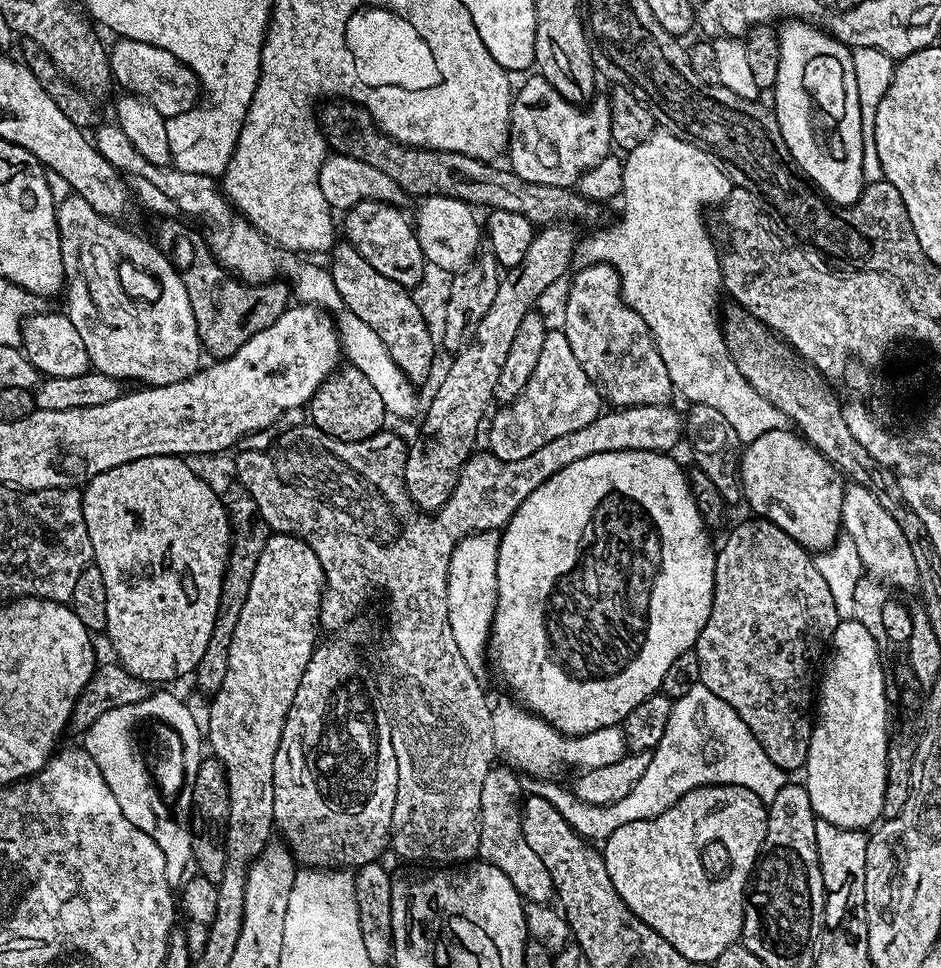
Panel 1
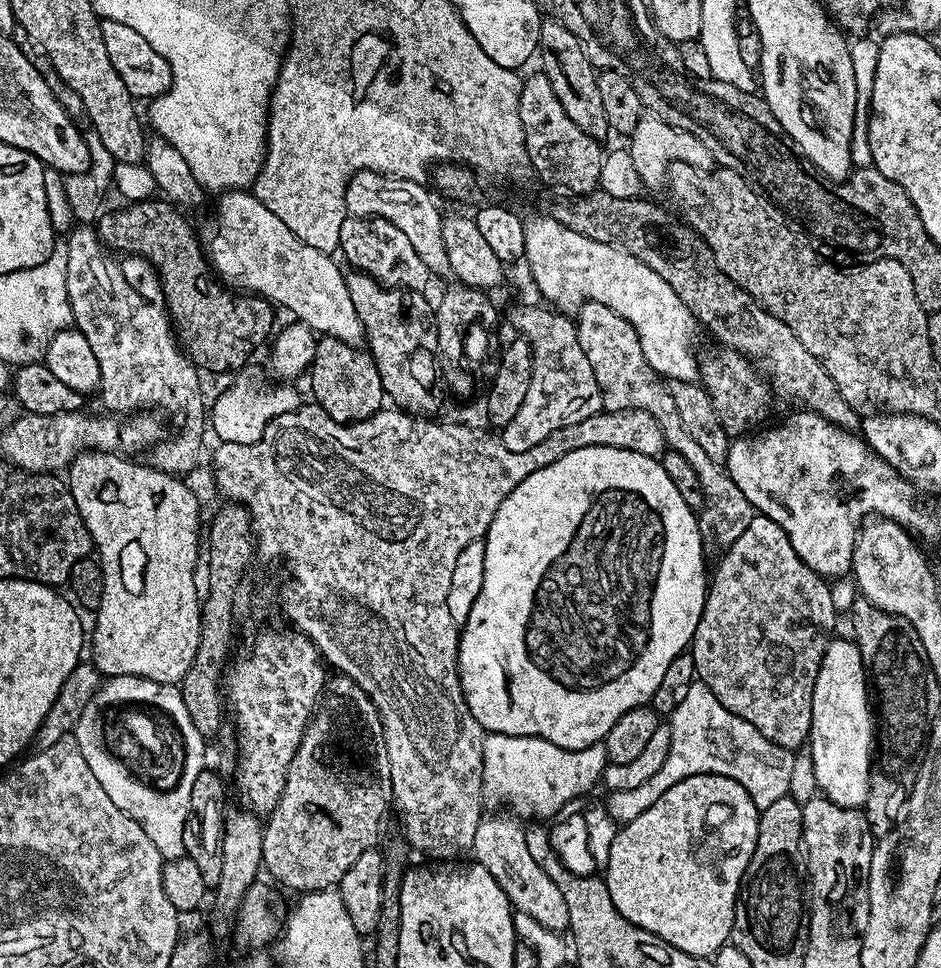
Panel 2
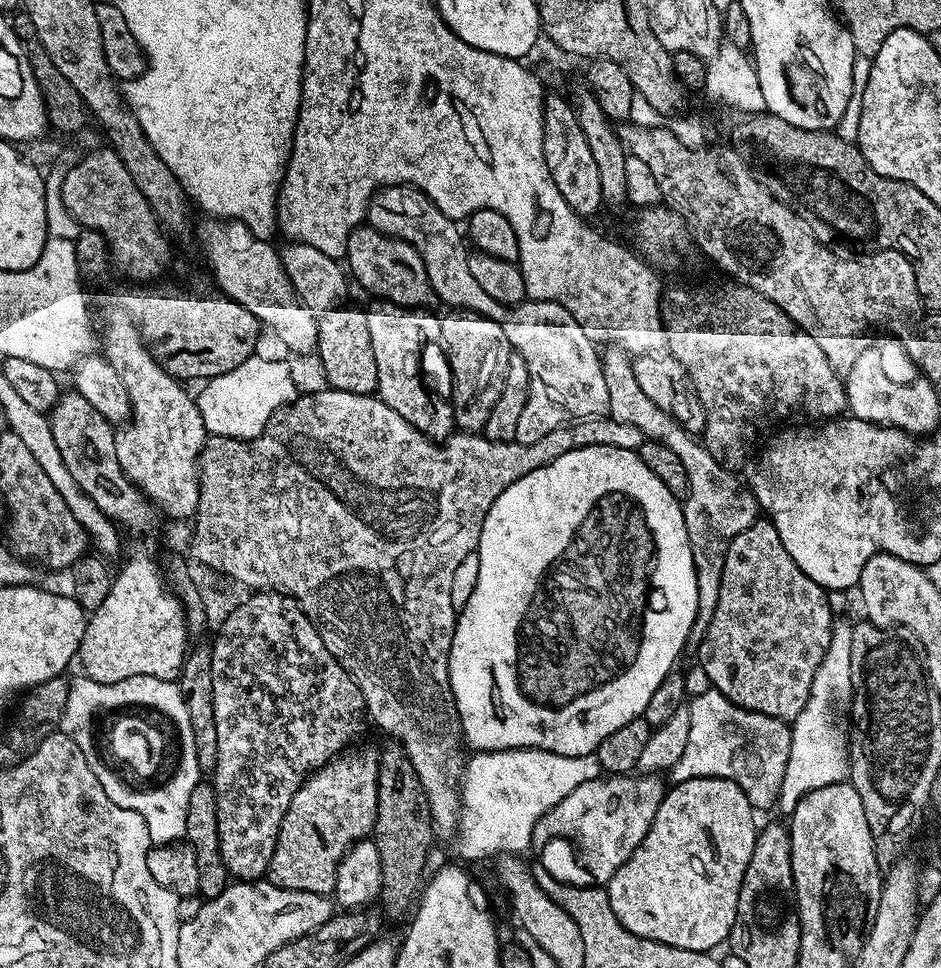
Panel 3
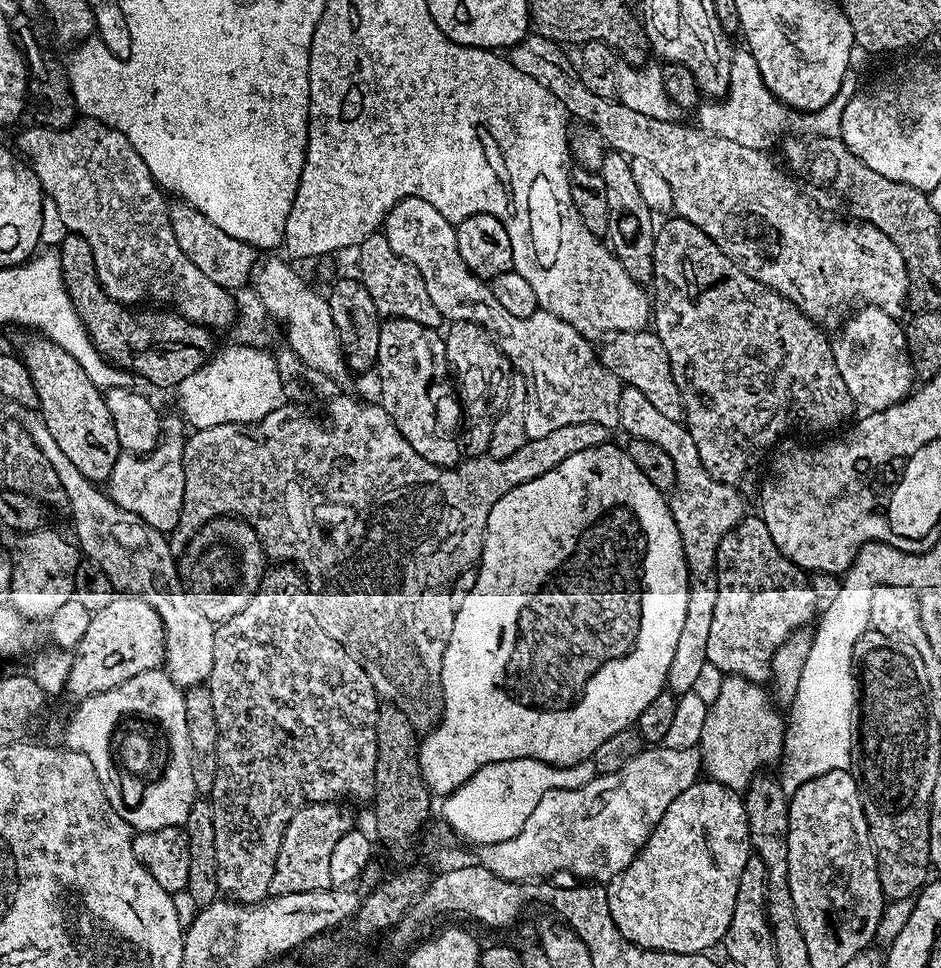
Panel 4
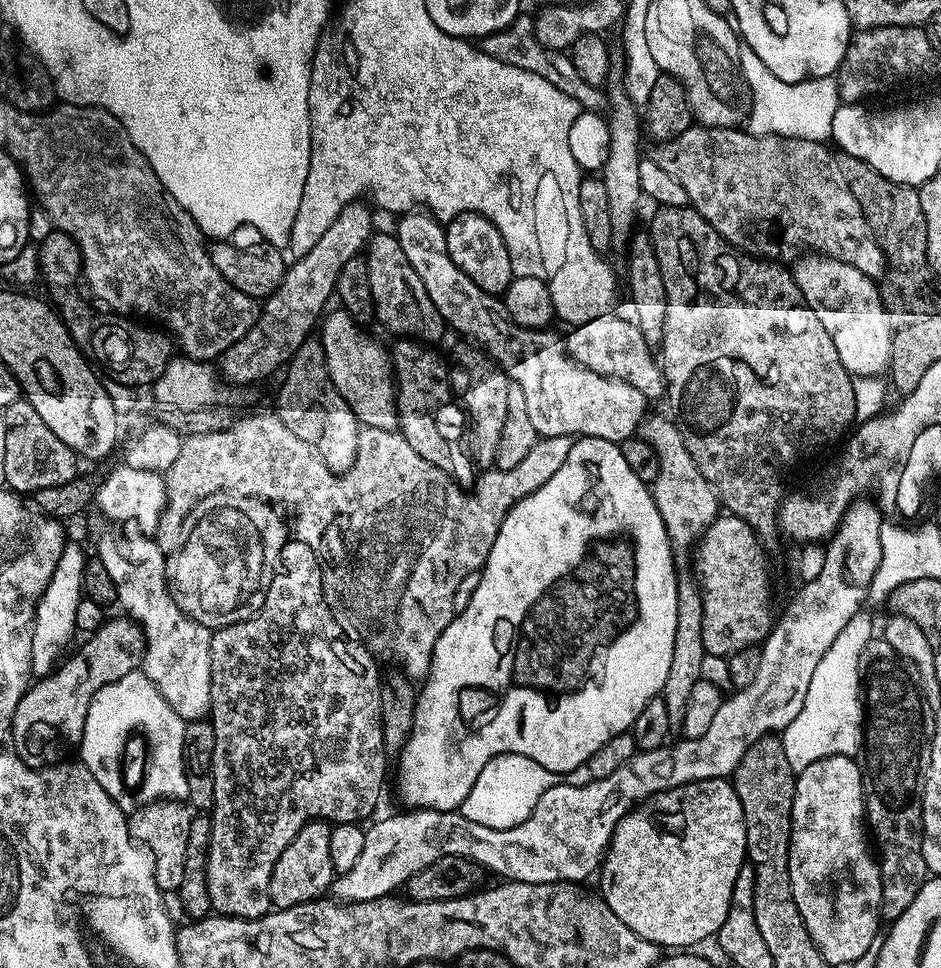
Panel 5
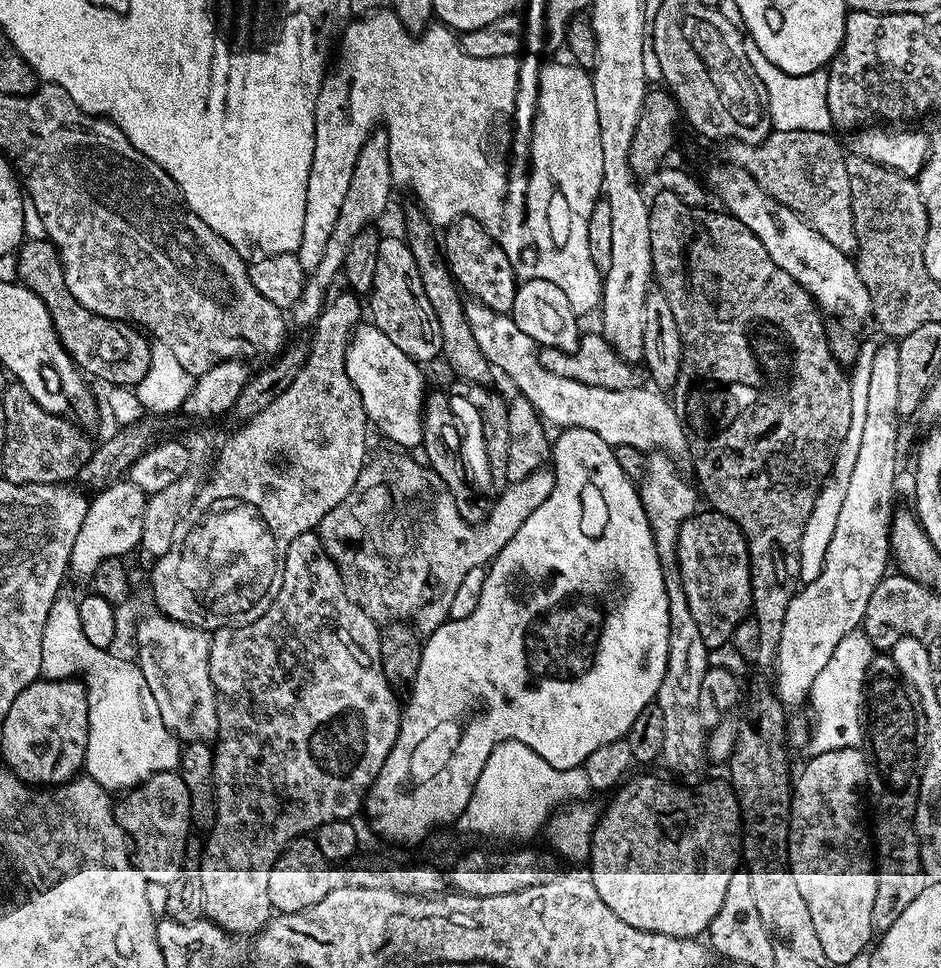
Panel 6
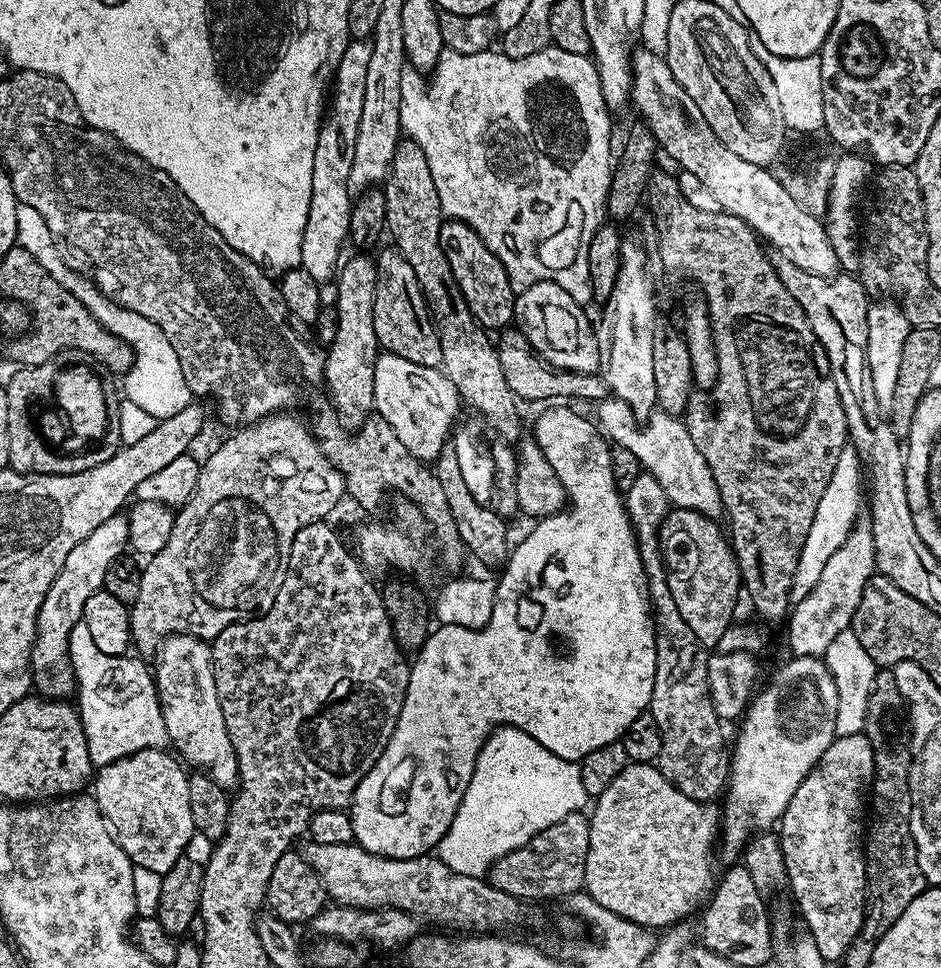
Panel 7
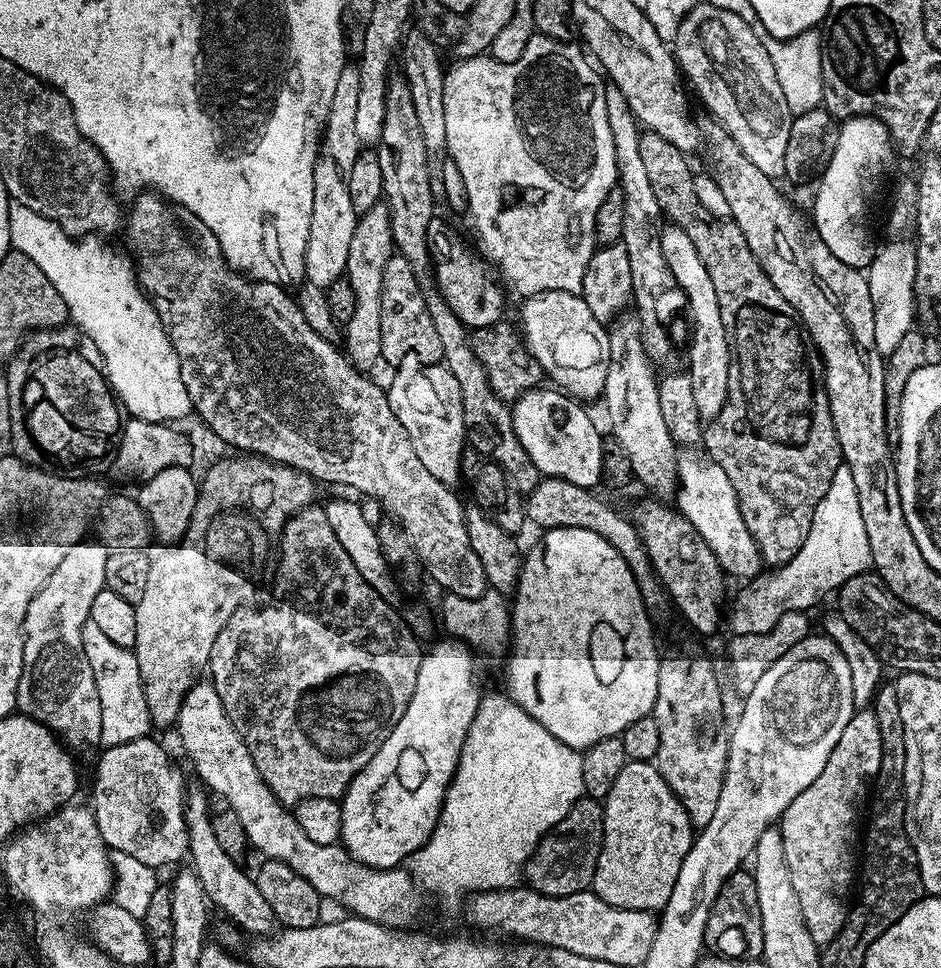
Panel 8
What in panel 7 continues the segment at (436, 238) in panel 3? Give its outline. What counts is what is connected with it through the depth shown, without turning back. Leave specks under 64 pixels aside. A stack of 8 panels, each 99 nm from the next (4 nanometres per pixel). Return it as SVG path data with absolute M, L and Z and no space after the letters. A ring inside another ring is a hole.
M615 398L601 400L595 408L595 419L601 433L613 445L624 446L630 450L638 458L641 469L658 478L662 490L666 490L669 501L675 507L689 508L713 518L724 512L714 474L706 458L702 458L702 450L694 446L694 438L690 438L688 428L681 417L657 410L641 423L630 410L630 406L626 406L626 402Z

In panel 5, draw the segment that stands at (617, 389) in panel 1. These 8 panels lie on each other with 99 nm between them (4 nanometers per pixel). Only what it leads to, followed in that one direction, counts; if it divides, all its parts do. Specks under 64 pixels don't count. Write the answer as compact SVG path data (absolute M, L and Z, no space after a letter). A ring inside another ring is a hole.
M651 416L641 420L638 436L653 447L658 458L657 478L650 487L658 514L662 514L662 522L666 526L676 571L678 630L674 630L674 658L670 658L670 674L666 674L662 698L666 702L666 710L670 710L670 722L679 726L684 721L690 690L694 690L701 679L702 658L706 655L702 642L702 594L694 567L694 546L721 515L722 505L710 482L702 478L702 470L694 466L694 458L690 458L690 450L675 423L669 417L667 420L664 416Z

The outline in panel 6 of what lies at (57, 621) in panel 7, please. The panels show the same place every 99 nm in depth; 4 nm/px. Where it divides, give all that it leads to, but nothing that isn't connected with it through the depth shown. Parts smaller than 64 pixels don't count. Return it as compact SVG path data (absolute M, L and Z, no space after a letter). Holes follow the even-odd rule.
M123 478L101 487L95 494L96 497L91 497L82 530L78 530L78 538L74 538L70 565L73 577L76 575L91 578L99 561L124 558L127 557L127 552L140 548L142 518L146 510L146 494L143 490L134 486L131 480Z

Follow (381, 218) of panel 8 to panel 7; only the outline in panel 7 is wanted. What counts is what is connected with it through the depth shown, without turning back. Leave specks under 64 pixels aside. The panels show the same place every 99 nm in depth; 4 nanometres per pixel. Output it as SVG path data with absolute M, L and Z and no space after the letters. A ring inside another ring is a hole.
M352 254L344 265L339 265L338 271L334 276L336 284L336 297L334 303L338 314L338 334L334 334L334 342L327 345L324 357L324 384L328 392L332 395L331 403L337 409L344 408L345 417L352 416L356 408L360 412L371 413L374 405L372 395L374 394L374 368L378 355L378 345L374 334L374 290L376 289L376 261L368 254Z

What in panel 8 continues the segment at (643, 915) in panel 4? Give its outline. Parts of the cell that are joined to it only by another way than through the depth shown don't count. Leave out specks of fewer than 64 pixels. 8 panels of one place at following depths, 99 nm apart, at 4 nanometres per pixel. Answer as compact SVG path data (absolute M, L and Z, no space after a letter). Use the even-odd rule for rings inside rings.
M629 760L602 803L604 837L594 870L591 891L610 906L659 913L666 906L674 890L678 870L682 870L682 862L694 839L694 829L682 802L678 802L670 786L666 786L662 774L658 774L655 763L647 760Z

